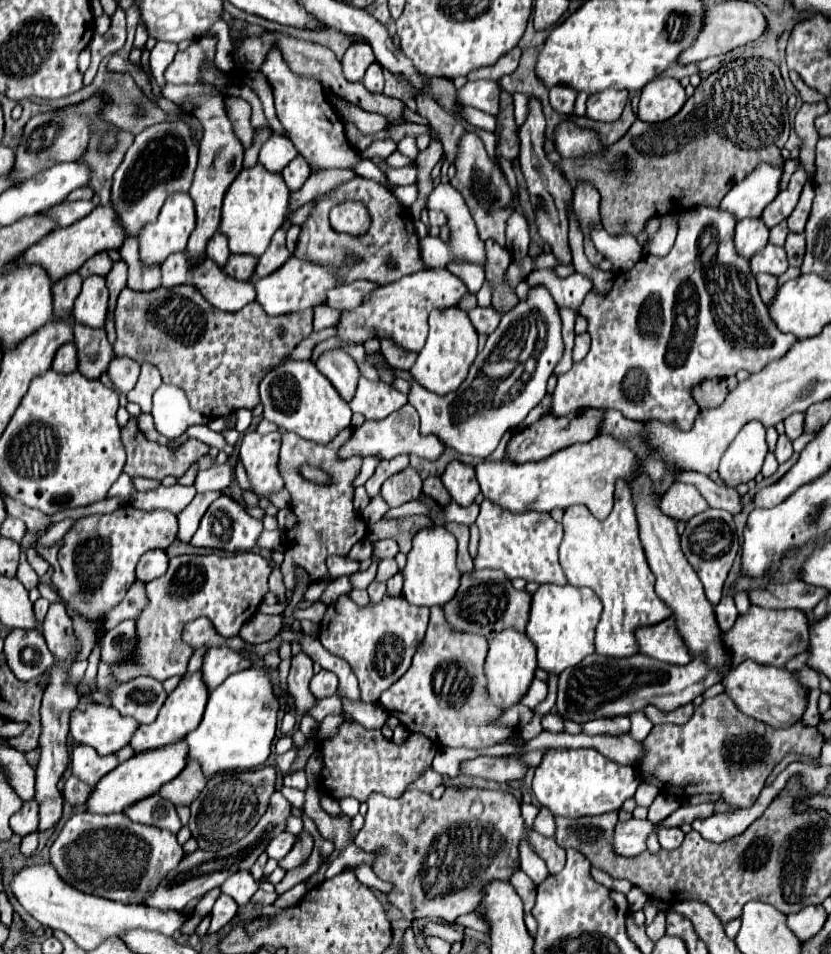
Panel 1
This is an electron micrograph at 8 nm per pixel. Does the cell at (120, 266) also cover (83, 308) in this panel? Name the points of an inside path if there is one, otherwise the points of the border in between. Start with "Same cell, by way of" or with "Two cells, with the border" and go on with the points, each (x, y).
Two cells, with the border (104, 328), (109, 301), (109, 291), (106, 287), (105, 277)

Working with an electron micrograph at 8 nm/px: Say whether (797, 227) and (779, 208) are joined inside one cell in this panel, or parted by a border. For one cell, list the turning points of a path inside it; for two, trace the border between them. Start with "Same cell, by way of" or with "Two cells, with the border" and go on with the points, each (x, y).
Two cells, with the border (787, 220), (787, 218), (792, 214), (792, 211), (796, 208), (798, 201), (800, 200), (800, 195), (802, 194), (804, 185), (807, 182), (809, 182)

